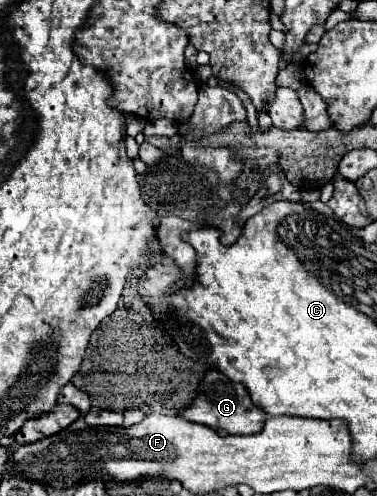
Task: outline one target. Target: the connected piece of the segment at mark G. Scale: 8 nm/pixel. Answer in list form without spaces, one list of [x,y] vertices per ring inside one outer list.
[[[219,370],[205,372],[205,380],[201,380],[201,392],[197,392],[197,400],[193,400],[189,408],[183,408],[179,416],[189,422],[197,422],[219,432],[223,430],[227,434],[255,434],[257,430],[261,430],[261,424],[267,418],[267,414],[251,402],[251,396],[245,390],[245,386],[231,382]]]

